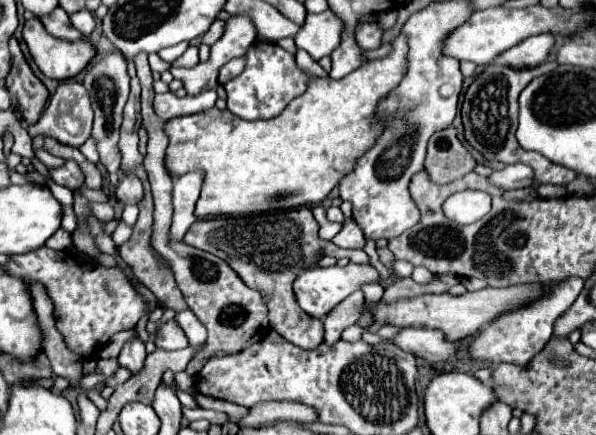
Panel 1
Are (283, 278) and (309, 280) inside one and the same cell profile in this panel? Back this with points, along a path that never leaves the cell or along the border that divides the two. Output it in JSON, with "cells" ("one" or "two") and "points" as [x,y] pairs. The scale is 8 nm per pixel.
{"cells":"two","points":[[316,265],[308,267],[302,274],[299,274],[299,277],[293,284],[293,288],[299,306],[311,316],[323,320]]}

